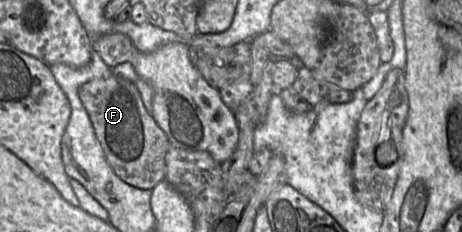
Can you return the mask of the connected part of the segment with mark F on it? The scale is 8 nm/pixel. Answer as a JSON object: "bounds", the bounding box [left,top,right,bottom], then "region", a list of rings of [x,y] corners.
{"bounds":[78,75,170,190],"region":[[[110,75],[83,84],[78,91],[105,158],[114,173],[130,186],[152,190],[166,177],[166,153],[170,146],[163,130],[145,108],[134,83]]]}

